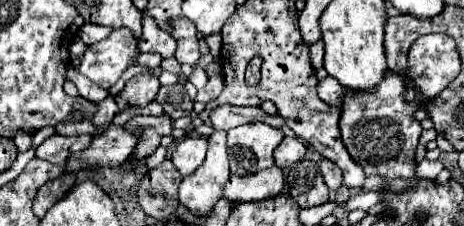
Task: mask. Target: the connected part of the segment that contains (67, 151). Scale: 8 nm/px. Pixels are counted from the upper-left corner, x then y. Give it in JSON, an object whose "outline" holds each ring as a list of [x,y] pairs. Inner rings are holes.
{"outline":[[[53,134],[51,138],[47,138],[41,146],[37,146],[35,156],[41,160],[47,160],[51,164],[63,166],[65,160],[79,150],[89,148],[91,144],[91,136],[89,134],[75,134],[75,136],[61,136],[61,134]]]}

